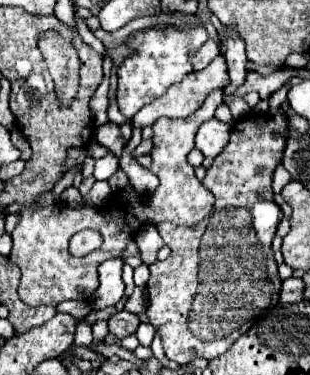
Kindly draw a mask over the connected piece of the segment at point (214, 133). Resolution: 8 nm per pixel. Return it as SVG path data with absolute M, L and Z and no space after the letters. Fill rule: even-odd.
M209 119L207 123L203 123L197 131L195 137L195 147L205 155L215 159L219 155L219 151L223 151L229 143L229 125L221 123L217 119Z

